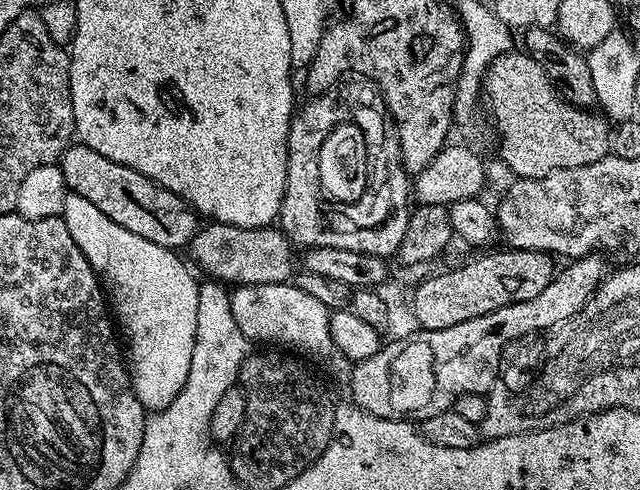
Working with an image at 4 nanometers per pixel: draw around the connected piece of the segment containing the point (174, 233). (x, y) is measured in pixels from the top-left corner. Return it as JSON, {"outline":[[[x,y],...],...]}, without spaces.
{"outline":[[[75,142],[67,147],[61,157],[61,167],[67,187],[74,195],[93,202],[117,226],[125,226],[125,230],[133,230],[133,234],[141,234],[141,238],[149,238],[157,246],[186,249],[201,227],[200,213],[173,194],[173,190],[129,166],[121,166],[121,162],[113,162],[113,158],[105,158],[105,154],[99,154],[87,144]]]}

